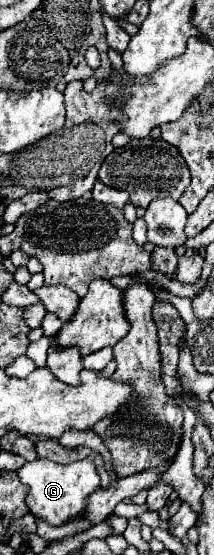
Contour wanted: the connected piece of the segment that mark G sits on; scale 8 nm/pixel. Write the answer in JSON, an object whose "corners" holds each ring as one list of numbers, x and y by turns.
{"corners":[[36,460,28,462,18,470,18,476,24,486,28,486,26,506,28,512,50,526,62,526,66,522,78,520,86,514,88,496,94,494,100,488,100,476,96,472,96,466,92,460,80,460,68,466,56,464,52,460]]}

